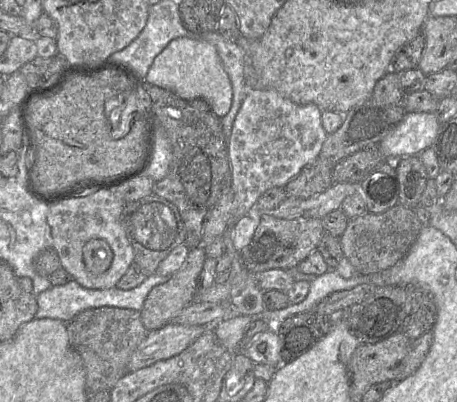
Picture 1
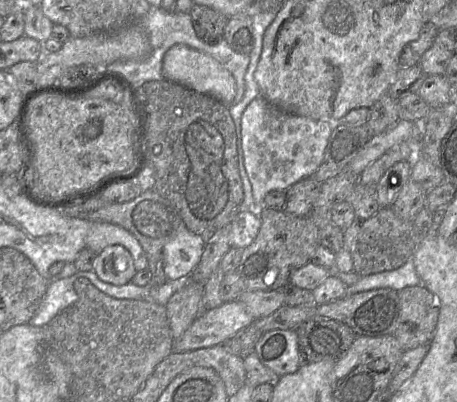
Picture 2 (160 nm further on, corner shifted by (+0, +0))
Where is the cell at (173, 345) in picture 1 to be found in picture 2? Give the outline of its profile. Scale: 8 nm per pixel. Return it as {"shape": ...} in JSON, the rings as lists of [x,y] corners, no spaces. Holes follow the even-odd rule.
{"shape":[[[239,301],[222,303],[200,314],[183,335],[174,340],[173,352],[188,352],[222,345],[241,329],[254,322]]]}

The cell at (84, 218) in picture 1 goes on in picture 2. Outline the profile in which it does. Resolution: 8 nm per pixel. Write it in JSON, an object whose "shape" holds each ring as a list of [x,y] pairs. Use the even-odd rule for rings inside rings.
{"shape":[[[90,221],[91,227],[85,239],[85,248],[96,254],[110,245],[121,245],[132,255],[135,269],[147,270],[148,262],[146,255],[138,240],[124,228],[103,221]]]}

